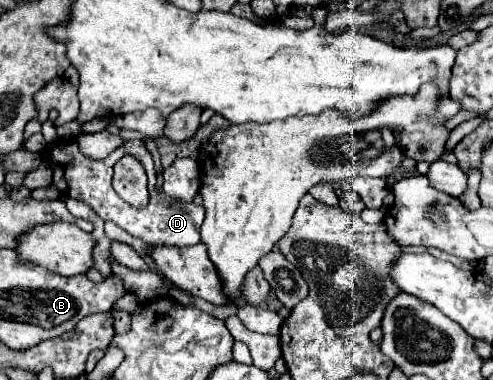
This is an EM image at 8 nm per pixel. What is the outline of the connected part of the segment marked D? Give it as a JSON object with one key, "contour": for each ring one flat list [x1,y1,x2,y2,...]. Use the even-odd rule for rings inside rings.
{"contour":[[135,139,135,141,127,141,123,147,119,147,117,151,113,151,109,157,105,157,103,161,93,161,91,167,89,161,77,151,75,141,59,141,47,147,49,153,49,167,53,169,53,185,59,191,65,191,67,195,73,195,75,199,81,199,85,203,89,203,93,207,93,211,103,219,103,221,113,221,115,225,119,225,121,229,125,229,129,235,143,239,149,245,171,245,171,247,191,247,201,243,201,223,205,217,205,209,195,203,181,203,173,197,169,197,165,191,157,189,157,179,155,179,155,167,153,167,153,159,149,155,149,151,145,149,143,141],[123,155,133,155,137,161,141,161,141,165,147,171,147,179,149,179,149,205,147,207,133,207,127,201,121,201,121,197,115,193,111,179,113,179,113,165,123,157]]}

